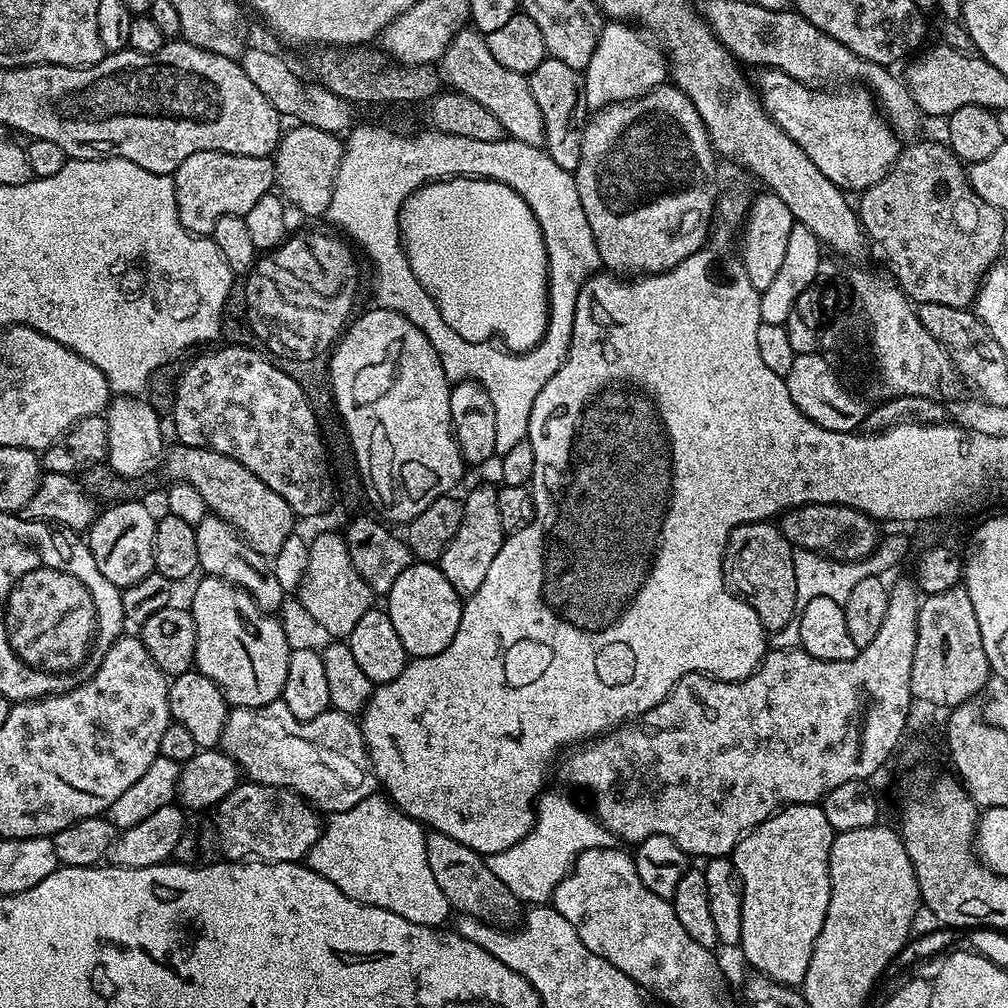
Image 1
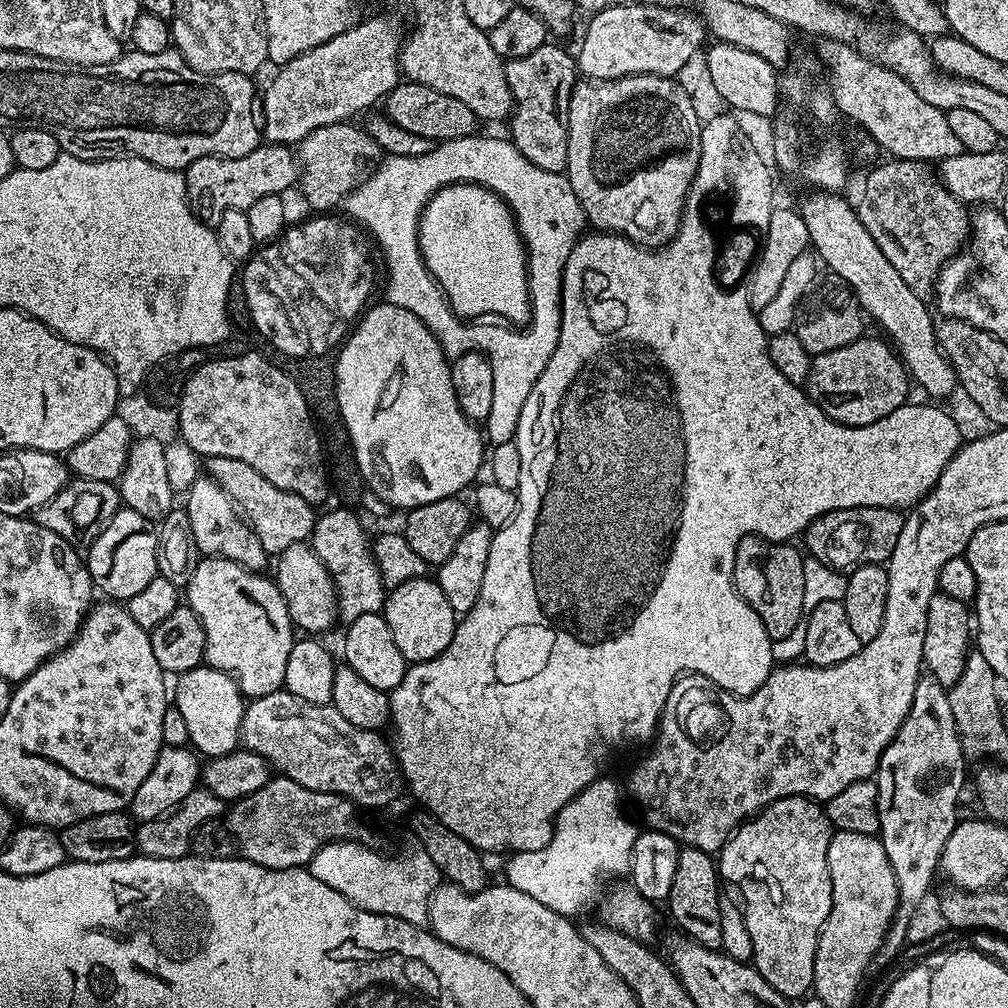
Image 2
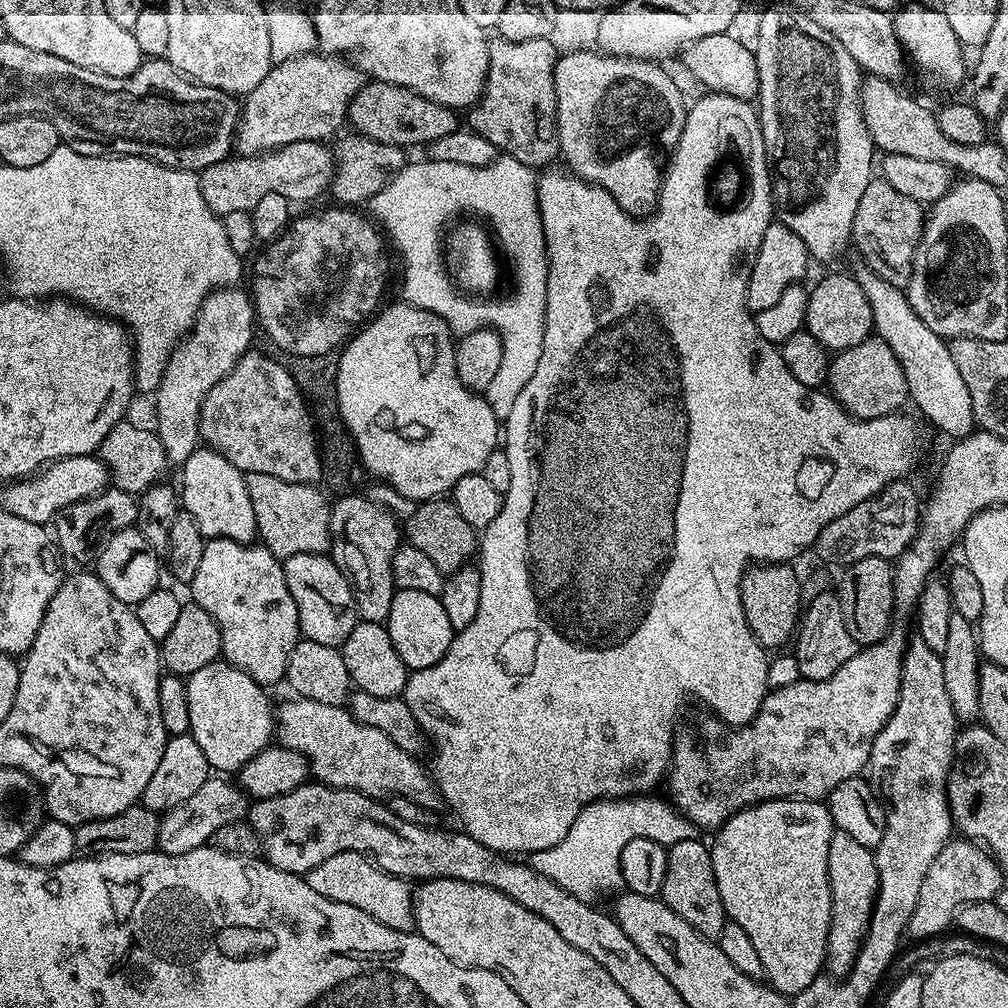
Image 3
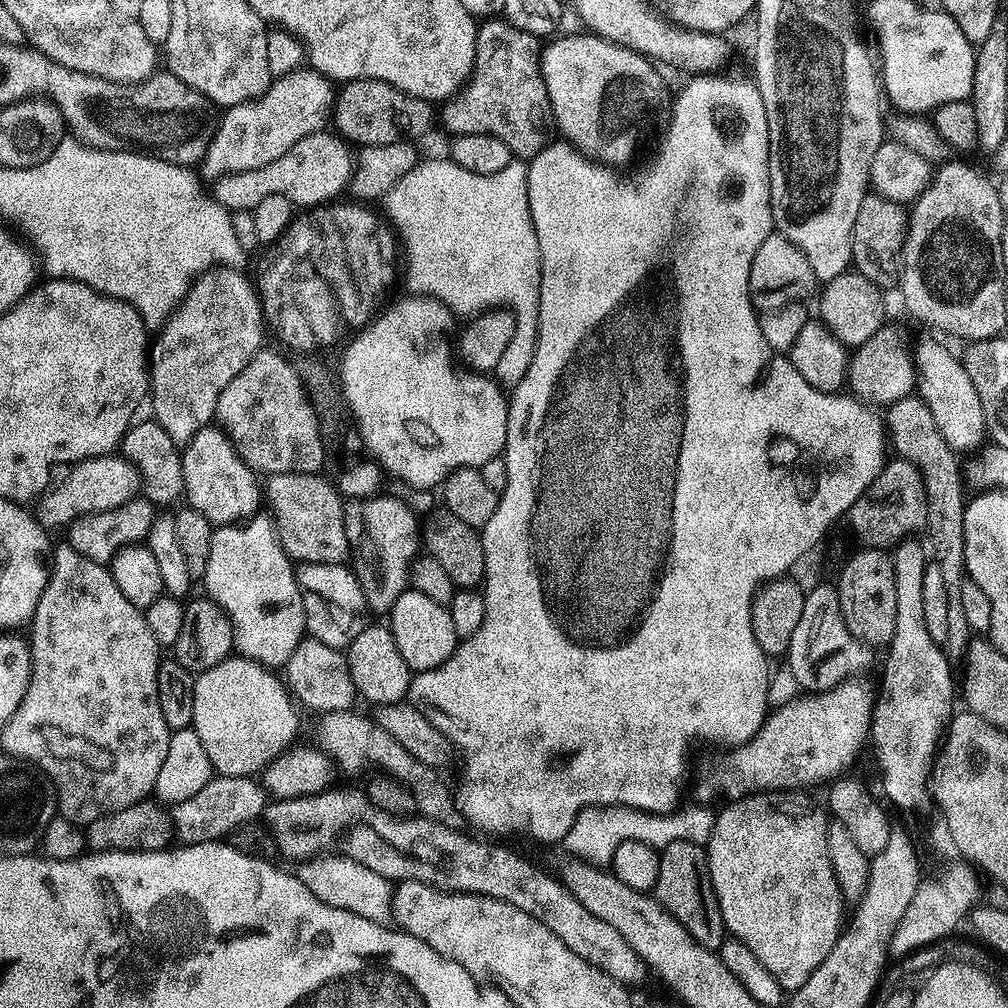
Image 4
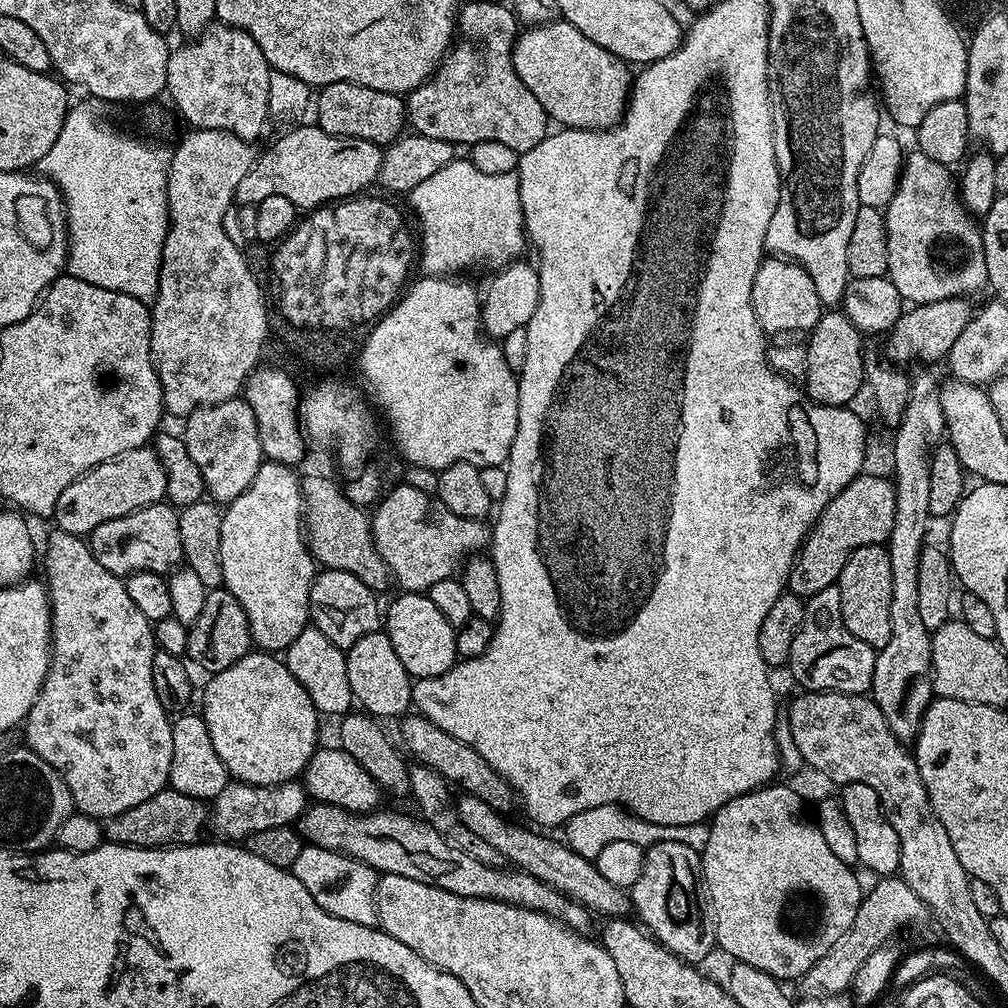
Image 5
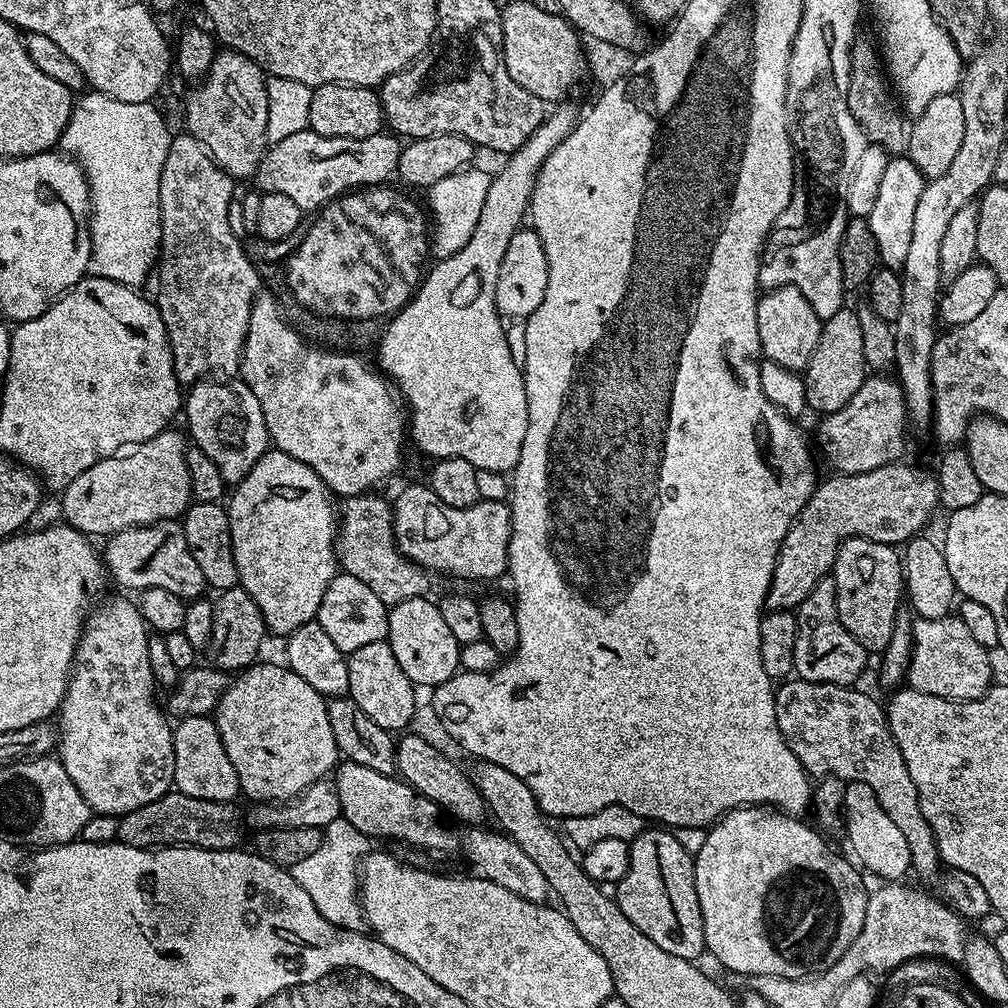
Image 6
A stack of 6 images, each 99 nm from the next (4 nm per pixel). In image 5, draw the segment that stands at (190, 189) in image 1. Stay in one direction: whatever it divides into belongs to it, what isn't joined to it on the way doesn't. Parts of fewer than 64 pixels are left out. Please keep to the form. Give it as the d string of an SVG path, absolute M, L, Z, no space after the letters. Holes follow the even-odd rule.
M318 126L312 128L296 128L285 136L280 136L264 153L255 157L252 168L238 182L238 190L234 197L237 205L255 204L262 202L262 198L274 198L274 194L282 194L282 198L294 202L298 210L311 210L321 206L327 206L333 202L339 202L345 198L355 197L363 193L367 184L376 184L380 175L380 167L384 161L384 152L381 145L374 142L366 142L362 138L346 138L326 134Z

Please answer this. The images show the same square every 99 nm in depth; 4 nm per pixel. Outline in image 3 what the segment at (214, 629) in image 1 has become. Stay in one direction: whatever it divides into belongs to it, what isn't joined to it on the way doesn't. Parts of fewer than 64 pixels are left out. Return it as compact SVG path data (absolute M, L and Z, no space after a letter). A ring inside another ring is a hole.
M208 540L202 562L190 585L191 599L220 627L223 659L240 668L254 682L271 686L288 675L290 654L301 639L298 606L290 598L284 566L259 542L239 544L233 540Z

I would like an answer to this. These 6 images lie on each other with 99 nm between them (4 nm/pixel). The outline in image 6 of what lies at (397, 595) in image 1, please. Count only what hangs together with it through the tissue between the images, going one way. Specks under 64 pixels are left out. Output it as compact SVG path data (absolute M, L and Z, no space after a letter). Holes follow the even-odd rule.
M419 596L406 602L398 602L388 609L388 645L398 658L398 666L417 686L425 684L428 690L435 689L437 684L446 682L455 676L460 668L461 645L454 638L452 631L446 627L446 621L440 613L439 603Z

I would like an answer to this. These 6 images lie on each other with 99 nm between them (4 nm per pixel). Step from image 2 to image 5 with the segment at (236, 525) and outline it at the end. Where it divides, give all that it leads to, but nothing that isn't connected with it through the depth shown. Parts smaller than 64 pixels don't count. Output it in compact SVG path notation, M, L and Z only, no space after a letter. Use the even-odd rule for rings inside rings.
M243 398L206 404L195 408L183 421L182 439L190 458L202 472L204 491L217 505L227 506L238 494L242 494L254 482L260 465L265 459L262 446L258 442L258 426L254 422L254 412Z

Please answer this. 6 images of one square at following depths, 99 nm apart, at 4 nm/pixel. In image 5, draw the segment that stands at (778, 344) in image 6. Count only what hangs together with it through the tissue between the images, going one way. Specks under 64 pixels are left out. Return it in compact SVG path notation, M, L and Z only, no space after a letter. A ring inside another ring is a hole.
M787 258L761 259L758 270L754 274L752 305L760 323L760 329L765 334L772 334L772 332L807 334L820 321L822 315L822 305L814 280L810 278L810 274L806 274L804 267L795 260Z

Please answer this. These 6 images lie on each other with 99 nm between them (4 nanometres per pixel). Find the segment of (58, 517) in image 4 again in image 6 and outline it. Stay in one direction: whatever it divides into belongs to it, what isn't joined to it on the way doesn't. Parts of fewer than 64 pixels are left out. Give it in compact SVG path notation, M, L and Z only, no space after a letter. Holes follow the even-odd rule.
M162 430L145 444L135 445L123 454L107 456L90 466L90 470L78 474L59 497L63 523L89 538L107 538L127 528L183 517L194 500L186 462L186 436L183 431L168 431L172 430Z

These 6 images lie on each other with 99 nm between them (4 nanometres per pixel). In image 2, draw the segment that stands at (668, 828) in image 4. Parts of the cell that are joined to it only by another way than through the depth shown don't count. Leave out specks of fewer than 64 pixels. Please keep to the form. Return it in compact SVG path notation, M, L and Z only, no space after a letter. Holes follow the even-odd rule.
M601 778L590 782L586 790L562 806L550 842L542 850L513 852L507 857L506 882L514 890L530 894L542 906L550 906L550 910L569 918L576 918L587 904L595 905L601 895L600 884L611 876L629 875L628 860L632 857L638 828L628 821L623 799L621 785L619 788L614 781Z

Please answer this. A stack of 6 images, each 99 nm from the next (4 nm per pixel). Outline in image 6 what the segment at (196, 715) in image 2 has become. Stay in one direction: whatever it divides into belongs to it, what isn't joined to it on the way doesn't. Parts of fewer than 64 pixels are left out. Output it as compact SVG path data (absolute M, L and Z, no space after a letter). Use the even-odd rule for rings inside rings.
M257 662L243 669L229 683L214 719L222 746L226 746L230 762L234 762L241 793L248 795L252 802L287 802L314 782L325 779L337 767L338 749L328 717L328 700L283 663L264 663Z

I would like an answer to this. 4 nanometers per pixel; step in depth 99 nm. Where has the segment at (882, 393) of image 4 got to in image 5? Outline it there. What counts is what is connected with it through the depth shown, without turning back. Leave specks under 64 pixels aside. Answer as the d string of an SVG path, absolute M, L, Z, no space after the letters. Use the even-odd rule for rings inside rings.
M952 298L909 307L898 318L892 331L887 333L887 359L897 366L910 363L915 356L920 360L943 361L954 346L958 334L962 334L962 330L966 330L966 326L972 321L974 308L968 304L971 303L967 299Z

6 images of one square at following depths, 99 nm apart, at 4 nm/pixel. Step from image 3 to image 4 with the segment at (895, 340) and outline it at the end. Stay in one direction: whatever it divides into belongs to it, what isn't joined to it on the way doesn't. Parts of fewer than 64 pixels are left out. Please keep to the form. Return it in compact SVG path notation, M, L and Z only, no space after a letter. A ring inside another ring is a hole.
M940 344L917 347L914 359L918 373L918 395L930 414L934 414L934 422L938 430L942 430L942 438L946 438L958 454L965 454L971 448L979 449L986 440L982 402L978 402L978 390L974 390L974 382L970 382L970 374L966 374L963 359Z

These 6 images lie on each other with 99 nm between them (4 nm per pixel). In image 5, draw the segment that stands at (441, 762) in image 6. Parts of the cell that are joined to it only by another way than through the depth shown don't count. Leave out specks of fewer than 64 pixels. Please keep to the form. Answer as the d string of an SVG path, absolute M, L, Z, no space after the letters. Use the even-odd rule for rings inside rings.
M467 794L457 795L456 809L458 818L462 818L464 825L474 830L478 838L494 846L498 850L501 861L507 862L513 869L546 882L568 899L578 901L583 908L597 917L600 915L600 918L624 918L629 915L629 893L623 888L614 886L614 882L602 878L602 874L598 874L595 863L582 858L582 854L568 847L563 839L555 840L552 834L545 834L535 827L523 828L522 825L515 824L514 821L508 820L512 818L505 813L494 810L494 806L482 802L482 798L474 798Z

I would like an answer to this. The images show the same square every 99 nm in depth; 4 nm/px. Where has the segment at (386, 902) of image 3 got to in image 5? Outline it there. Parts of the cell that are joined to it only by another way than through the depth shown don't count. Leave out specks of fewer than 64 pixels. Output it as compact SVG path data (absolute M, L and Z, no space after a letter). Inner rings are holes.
M305 843L302 854L298 854L298 859L292 863L290 871L294 874L294 878L298 878L298 882L302 882L302 886L306 886L310 898L314 898L314 902L318 902L318 906L322 906L322 910L326 910L326 914L334 914L334 918L346 918L346 922L358 922L358 926L374 928L379 925L380 919L376 909L378 873L370 866L366 866L341 852L322 850L318 846Z

